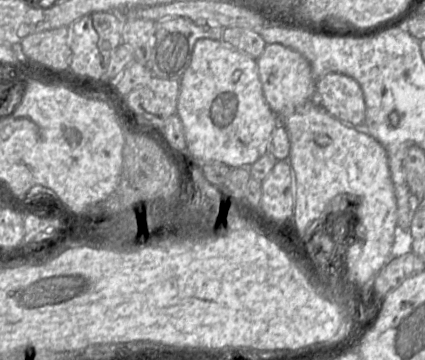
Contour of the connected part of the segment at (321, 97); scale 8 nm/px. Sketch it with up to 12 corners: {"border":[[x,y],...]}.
{"border":[[353,78],[316,80],[316,102],[339,121],[364,123],[363,91]]}

